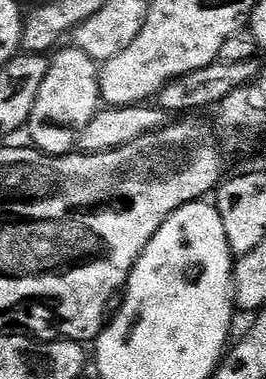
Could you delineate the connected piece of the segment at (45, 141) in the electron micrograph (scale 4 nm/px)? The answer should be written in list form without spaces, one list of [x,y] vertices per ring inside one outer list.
[[[76,45],[68,46],[62,46],[50,58],[47,77],[39,85],[35,109],[29,114],[27,132],[33,138],[32,146],[44,155],[70,154],[78,146],[81,130],[97,116],[101,103],[98,63]]]

